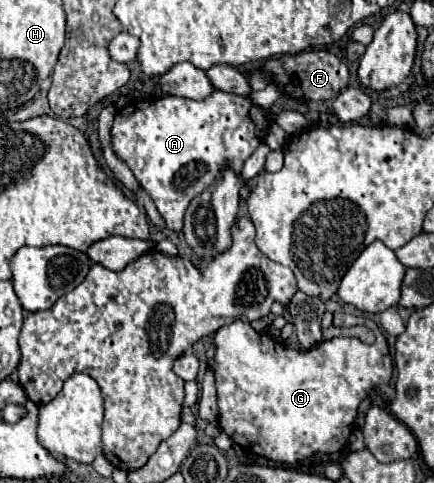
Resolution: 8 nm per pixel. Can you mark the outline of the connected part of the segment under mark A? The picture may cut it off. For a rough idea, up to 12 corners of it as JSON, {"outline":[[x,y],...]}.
{"outline":[[276,85],[132,101],[118,159],[182,231],[222,169],[240,175]]}

